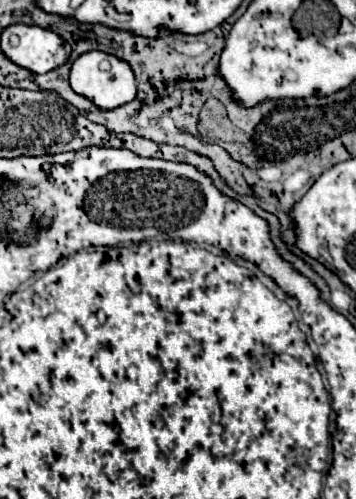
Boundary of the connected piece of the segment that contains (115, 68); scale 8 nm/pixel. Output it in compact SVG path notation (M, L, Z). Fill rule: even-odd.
M104 51L82 53L72 65L70 85L78 95L84 95L86 99L94 101L100 109L116 109L136 97L136 77L128 61L116 55L108 55Z

